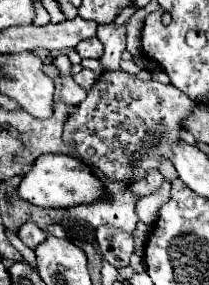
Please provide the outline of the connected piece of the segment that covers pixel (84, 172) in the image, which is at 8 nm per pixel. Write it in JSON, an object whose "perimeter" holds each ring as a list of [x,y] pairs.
{"perimeter":[[[42,155],[38,157],[30,171],[22,177],[18,187],[20,199],[36,205],[36,207],[74,207],[80,203],[92,203],[104,195],[104,185],[82,161],[68,155]]]}

